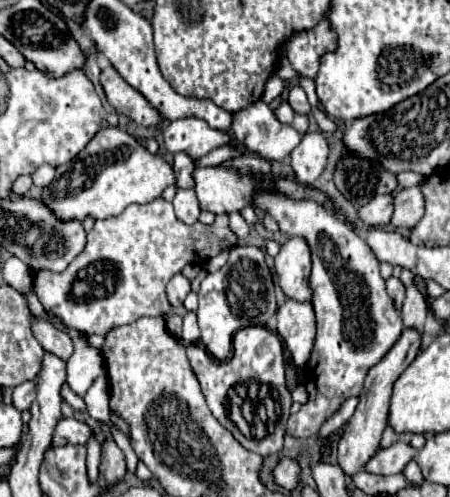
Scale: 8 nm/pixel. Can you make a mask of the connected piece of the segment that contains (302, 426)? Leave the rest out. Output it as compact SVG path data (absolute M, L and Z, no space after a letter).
M258 193L252 205L266 209L290 237L302 235L312 249L310 287L318 333L312 355L306 363L308 401L298 413L290 415L286 423L288 435L312 437L318 435L320 427L348 397L360 395L368 369L398 341L404 323L400 311L386 293L386 283L380 277L380 261L350 225L314 201L290 201L276 193Z

